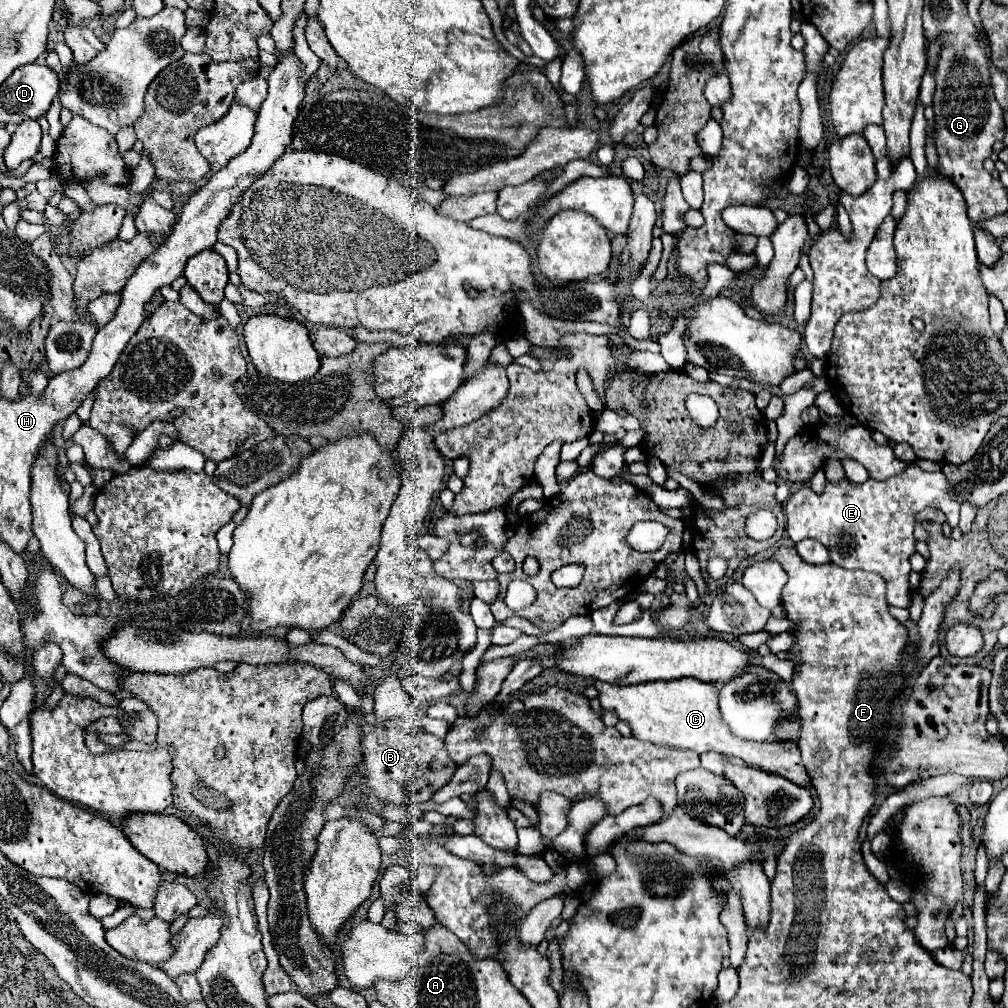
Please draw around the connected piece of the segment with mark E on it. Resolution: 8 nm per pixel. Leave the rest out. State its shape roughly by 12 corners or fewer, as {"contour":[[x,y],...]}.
{"contour":[[917,465],[887,481],[827,481],[785,501],[793,543],[821,541],[909,607],[917,513],[959,503]]}

